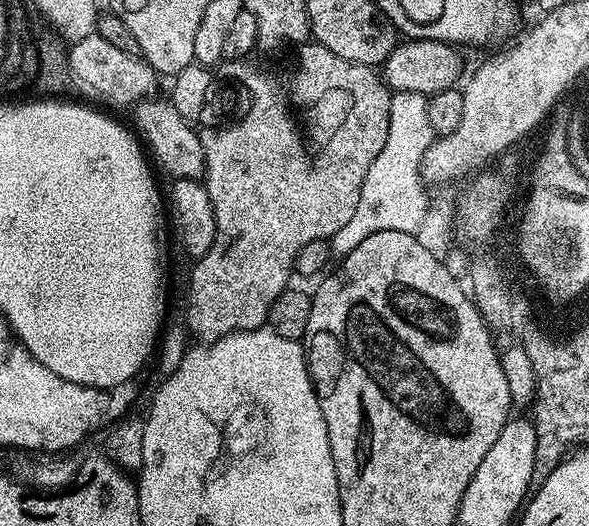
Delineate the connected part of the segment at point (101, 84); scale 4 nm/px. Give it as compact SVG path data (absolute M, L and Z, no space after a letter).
M96 32L86 38L77 39L69 47L68 57L70 59L70 82L78 85L78 90L84 97L95 98L96 101L103 102L103 104L98 103L103 107L133 108L155 93L156 75L154 69L146 63L146 59L138 54L129 54L121 48L115 48Z

